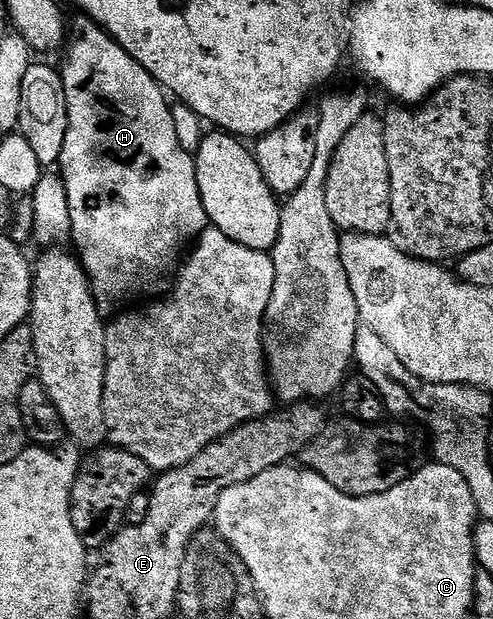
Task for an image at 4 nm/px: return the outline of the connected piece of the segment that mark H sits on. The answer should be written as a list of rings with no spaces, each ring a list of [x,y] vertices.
[[[77,16],[74,22],[72,19],[71,37],[64,47],[64,54],[65,63],[59,66],[59,73],[65,89],[67,140],[63,140],[59,173],[66,184],[67,204],[70,205],[71,228],[73,230],[71,242],[72,245],[77,245],[75,254],[80,261],[81,267],[85,269],[86,277],[89,278],[89,288],[93,292],[93,297],[97,299],[97,309],[102,312],[108,312],[108,310],[113,309],[113,311],[116,311],[126,305],[126,303],[124,304],[125,298],[133,298],[136,294],[141,293],[159,293],[157,295],[160,295],[166,289],[165,277],[169,273],[172,275],[178,269],[187,247],[196,243],[201,233],[210,225],[210,220],[203,208],[203,200],[199,196],[197,163],[194,155],[183,152],[183,148],[179,144],[179,136],[175,136],[175,120],[173,119],[170,99],[167,97],[163,87],[149,75],[147,68],[143,68],[143,64],[136,62],[102,26],[84,16]]]

